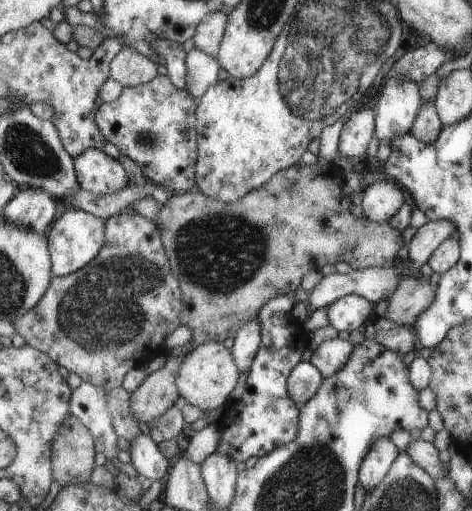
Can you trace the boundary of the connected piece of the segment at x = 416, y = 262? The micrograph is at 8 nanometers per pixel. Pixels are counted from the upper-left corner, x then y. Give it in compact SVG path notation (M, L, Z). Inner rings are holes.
M450 219L429 220L425 225L418 227L409 244L409 259L414 269L420 270L427 264L434 249L439 248L448 238L456 225Z

